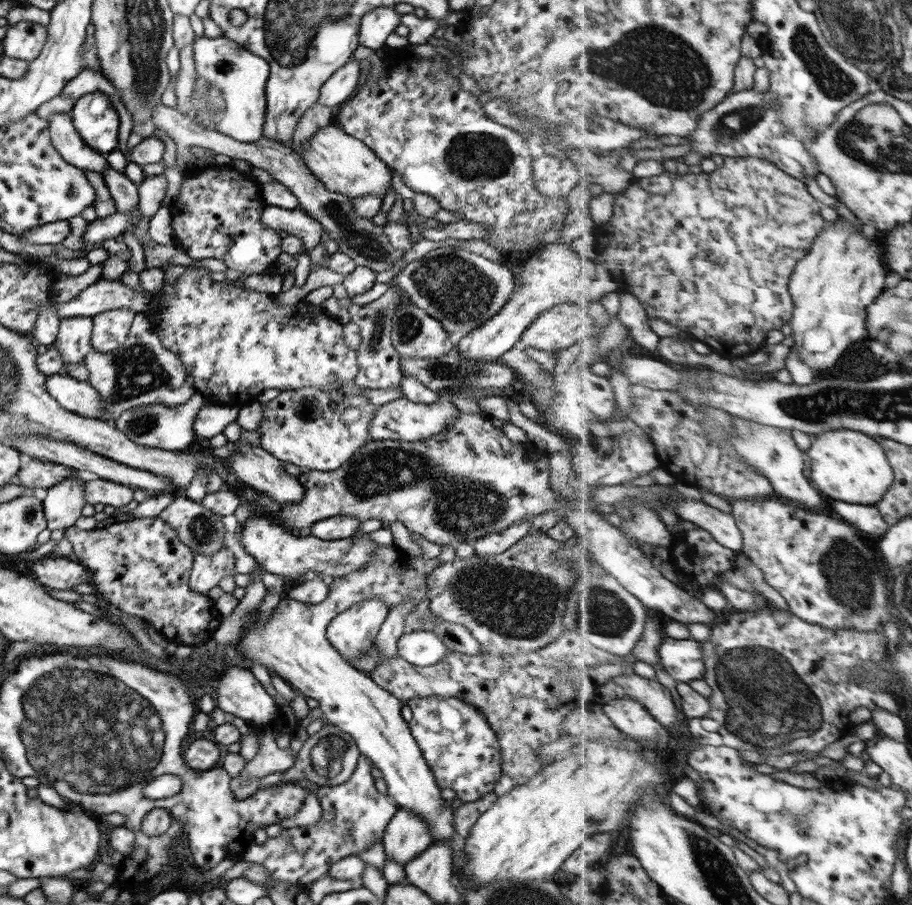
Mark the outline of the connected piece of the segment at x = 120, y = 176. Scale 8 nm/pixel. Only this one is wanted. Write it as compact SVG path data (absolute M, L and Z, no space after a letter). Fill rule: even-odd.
M107 165L102 170L102 180L107 187L111 201L115 202L117 213L131 213L138 205L137 185L131 183L123 173Z

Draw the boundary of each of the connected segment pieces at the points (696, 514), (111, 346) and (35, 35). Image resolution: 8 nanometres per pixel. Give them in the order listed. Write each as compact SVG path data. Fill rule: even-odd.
M685 497L672 508L675 508L682 520L707 529L723 546L734 551L741 551L744 547L744 538L733 514L723 513L703 501Z
M115 308L92 318L90 345L97 352L109 352L121 346L131 330L136 313L128 308Z
M27 21L12 24L1 39L3 54L29 62L40 53L46 36L45 25Z

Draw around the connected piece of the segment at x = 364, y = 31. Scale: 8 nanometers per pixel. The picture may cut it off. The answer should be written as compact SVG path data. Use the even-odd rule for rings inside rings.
M379 6L366 12L359 19L358 44L374 51L382 48L387 35L399 24L399 17L391 6Z

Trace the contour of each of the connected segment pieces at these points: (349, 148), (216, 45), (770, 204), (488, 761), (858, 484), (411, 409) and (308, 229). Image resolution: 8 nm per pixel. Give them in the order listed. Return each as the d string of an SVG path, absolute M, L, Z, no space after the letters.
M334 121L319 130L300 148L293 148L327 191L347 196L349 199L373 195L385 197L391 181L390 169L360 140L345 134Z
M205 35L194 37L190 45L196 76L218 88L224 100L220 119L212 128L240 143L255 142L263 137L266 105L264 82L269 73L267 62L223 35L217 38L207 38Z
M724 157L723 159L724 164L711 173L677 174L677 172L665 171L661 176L636 179L623 193L617 193L613 218L601 226L591 226L594 233L591 248L604 285L630 290L643 303L649 317L674 325L691 338L697 338L714 347L715 352L730 361L761 350L767 344L770 331L780 331L792 320L794 298L790 293L791 277L799 262L810 254L813 243L825 231L827 223L821 216L821 208L824 204L815 200L807 192L807 186L803 182L784 173L784 170L781 170L772 160L759 157Z
M425 697L419 699L412 699L407 701L406 704L411 711L411 720L407 722L411 737L415 740L417 747L420 750L421 756L425 761L425 764L430 768L432 775L434 776L436 785L439 788L449 788L449 790L453 790L455 792L456 798L462 802L475 802L481 799L481 796L487 794L487 792L491 791L493 786L495 786L495 782L499 780L501 775L501 767L500 767L500 752L499 752L499 743L497 743L497 738L495 737L495 733L491 730L491 727L487 725L487 719L475 709L475 707L471 707L471 705L459 701L459 699L454 697Z
M839 429L818 434L805 453L810 461L813 484L825 495L829 494L830 499L875 505L886 496L896 480L890 458L882 444L856 430Z
M401 397L390 400L385 404L376 407L367 427L367 434L370 440L404 440L418 441L428 439L438 435L450 425L454 419L456 408L447 400L438 401L431 404L419 404Z
M265 206L261 210L261 223L282 235L299 237L307 251L318 244L319 237L323 233L321 225L299 207L286 210L275 206Z

